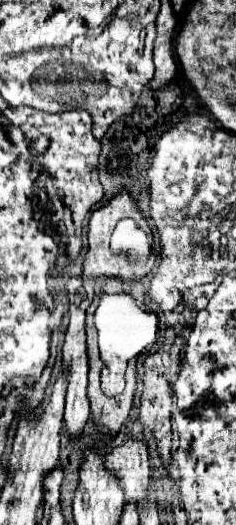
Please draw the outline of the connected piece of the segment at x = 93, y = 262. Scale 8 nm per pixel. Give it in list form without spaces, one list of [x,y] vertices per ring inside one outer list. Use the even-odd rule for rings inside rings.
[[[128,192],[116,194],[106,206],[98,208],[98,210],[92,214],[90,228],[88,228],[88,244],[90,244],[90,248],[88,248],[88,254],[86,254],[86,260],[84,260],[84,276],[88,276],[88,278],[122,278],[122,280],[128,280],[128,282],[130,282],[130,280],[142,280],[142,278],[150,272],[150,268],[152,268],[152,264],[154,264],[154,258],[152,258],[148,264],[138,266],[138,264],[130,264],[130,262],[126,260],[126,256],[114,256],[114,254],[112,254],[112,250],[110,250],[110,236],[112,236],[116,224],[118,224],[122,218],[132,218],[144,232],[150,232],[144,216],[142,216],[140,210],[136,208],[132,196],[130,196]]]

